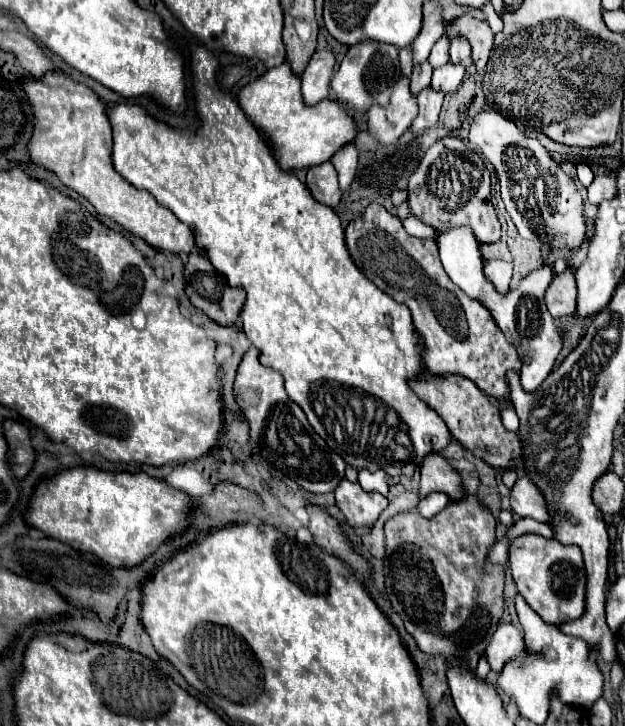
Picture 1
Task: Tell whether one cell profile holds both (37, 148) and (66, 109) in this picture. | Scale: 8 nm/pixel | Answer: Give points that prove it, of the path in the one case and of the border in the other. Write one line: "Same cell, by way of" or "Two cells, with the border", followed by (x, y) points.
Same cell, by way of (55, 130)

